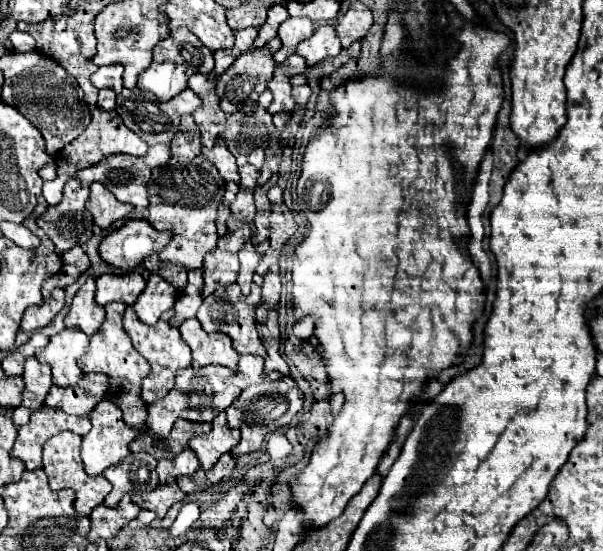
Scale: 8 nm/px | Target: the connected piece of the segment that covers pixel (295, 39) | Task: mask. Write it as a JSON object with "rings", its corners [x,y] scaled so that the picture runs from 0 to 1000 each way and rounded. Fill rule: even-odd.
{"rings":[[[478,33],[461,51],[461,69],[468,73],[468,87],[454,98],[454,109],[468,116],[478,102],[491,94],[491,83],[521,62],[521,40],[514,33]]]}

